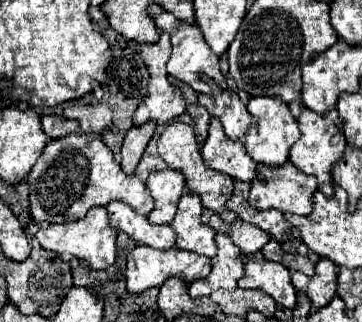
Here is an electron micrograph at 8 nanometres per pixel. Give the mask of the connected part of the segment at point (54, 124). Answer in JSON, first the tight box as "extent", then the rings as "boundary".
{"extent":[41,116,79,140],"boundary":[[[41,116],[41,124],[43,124],[43,132],[51,140],[63,138],[63,136],[79,130],[79,124],[75,120],[67,120],[63,116]]]}

